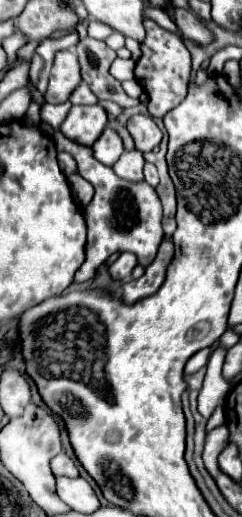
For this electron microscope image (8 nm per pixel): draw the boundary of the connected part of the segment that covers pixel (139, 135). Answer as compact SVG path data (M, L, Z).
M136 114L126 122L128 132L132 134L136 148L140 152L150 152L160 144L163 139L163 133L160 128L154 124L152 116L144 116L144 114Z

